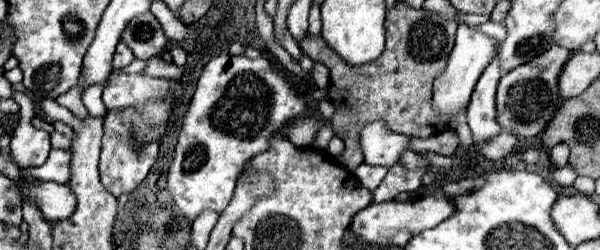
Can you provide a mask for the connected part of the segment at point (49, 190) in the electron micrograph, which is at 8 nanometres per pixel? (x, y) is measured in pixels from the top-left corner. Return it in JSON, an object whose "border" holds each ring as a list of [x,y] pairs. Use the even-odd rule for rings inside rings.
{"border":[[[21,178],[17,180],[17,186],[19,186],[21,202],[25,200],[33,202],[49,222],[67,218],[75,208],[75,196],[71,194],[67,184],[45,182],[45,180],[33,182],[33,180]]]}

